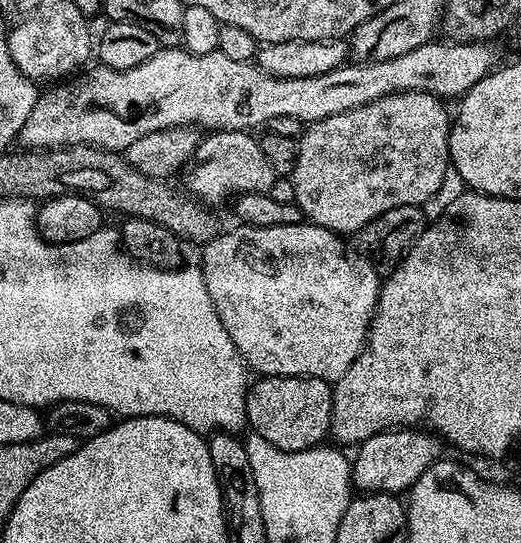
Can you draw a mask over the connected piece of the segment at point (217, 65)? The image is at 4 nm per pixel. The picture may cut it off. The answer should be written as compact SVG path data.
M431 42L420 46L416 50L408 50L408 54L400 54L400 58L392 58L391 60L375 60L373 62L347 62L341 68L333 68L328 74L316 74L312 78L276 78L272 74L263 72L258 67L257 63L251 62L245 64L244 62L232 62L232 58L224 58L224 54L219 52L209 52L208 54L192 54L186 51L182 46L162 46L156 54L152 54L152 58L148 58L148 62L140 62L140 66L132 66L132 70L112 70L111 68L104 68L101 66L87 67L81 74L75 75L73 78L67 79L65 82L55 83L53 86L39 95L36 106L32 106L32 114L28 114L28 122L24 122L22 127L22 135L20 137L21 143L27 149L41 150L44 148L68 148L72 144L93 144L96 148L108 148L111 150L125 150L128 146L132 146L132 142L136 142L136 138L144 138L144 134L156 134L156 130L168 130L169 128L189 128L197 126L202 130L221 130L223 132L245 132L247 130L255 130L261 126L269 125L272 118L296 118L303 122L313 122L315 120L323 120L332 114L344 114L346 110L352 110L356 106L364 106L368 102L376 102L376 98L384 98L393 92L430 92L432 95L439 98L447 98L446 96L455 96L461 98L465 96L468 90L472 90L472 86L476 86L476 82L480 82L484 77L489 76L491 72L495 71L496 63L494 64L494 52L490 49L491 45L486 42L446 42L450 44L438 44L439 42Z

